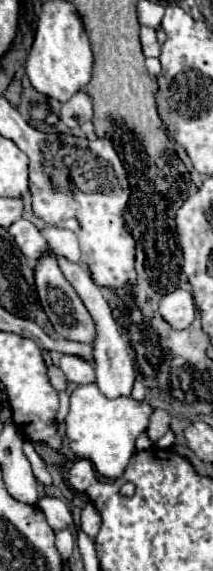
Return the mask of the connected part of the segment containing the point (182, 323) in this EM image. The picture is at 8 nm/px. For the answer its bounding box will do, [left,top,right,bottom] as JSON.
[158,288,196,330]

